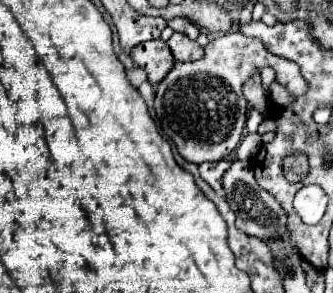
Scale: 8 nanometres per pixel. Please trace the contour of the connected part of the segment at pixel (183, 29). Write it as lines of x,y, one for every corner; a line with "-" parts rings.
176,17
176,19
170,19
170,21
168,21
168,25
170,25
174,31
188,35
190,39
196,39
196,37
200,35
200,31
194,27
194,23
192,23
190,19
184,19
184,17

